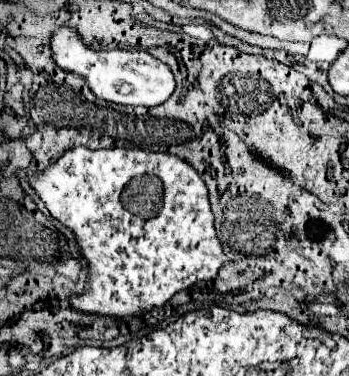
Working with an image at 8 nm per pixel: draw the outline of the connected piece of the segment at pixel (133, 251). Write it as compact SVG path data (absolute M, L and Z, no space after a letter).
M78 146L68 150L56 166L50 166L30 180L30 186L50 214L76 234L82 254L90 264L86 292L70 296L70 304L76 310L128 320L154 306L164 306L176 292L186 290L200 280L214 280L224 264L224 252L216 238L206 184L198 172L178 156L124 148L88 150Z

